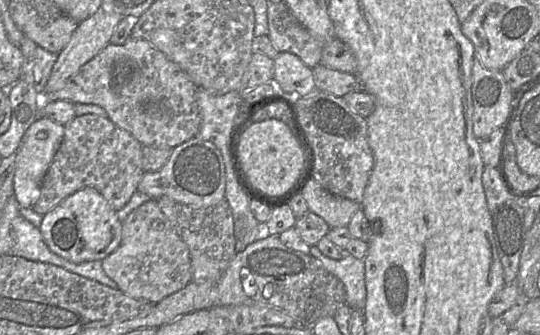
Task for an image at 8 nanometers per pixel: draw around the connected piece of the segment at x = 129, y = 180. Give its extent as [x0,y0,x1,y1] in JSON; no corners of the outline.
[33,116,145,216]

